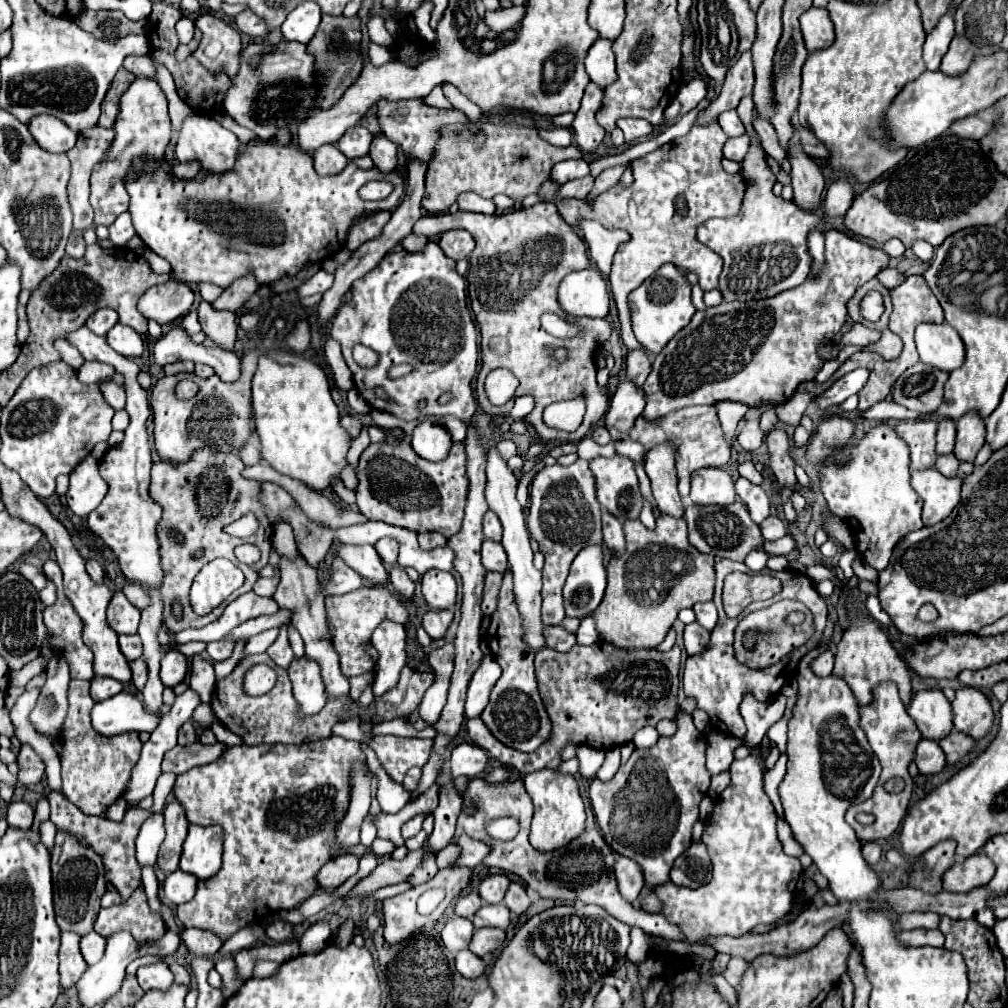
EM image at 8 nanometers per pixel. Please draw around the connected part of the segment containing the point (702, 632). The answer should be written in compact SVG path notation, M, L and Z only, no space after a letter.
M690 623L684 629L684 647L688 655L698 655L706 649L706 643L710 641L710 631L700 627L698 623Z

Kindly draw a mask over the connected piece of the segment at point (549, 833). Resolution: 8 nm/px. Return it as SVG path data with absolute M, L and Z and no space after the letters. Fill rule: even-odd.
M540 769L524 777L526 791L534 803L534 819L530 843L538 851L554 851L576 839L586 827L584 803L578 793L578 783L572 775L560 775L556 769Z

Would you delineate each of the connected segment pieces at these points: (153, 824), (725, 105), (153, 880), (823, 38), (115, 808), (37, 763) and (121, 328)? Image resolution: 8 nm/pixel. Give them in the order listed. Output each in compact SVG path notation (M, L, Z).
M152 813L136 839L136 859L140 865L154 865L158 857L158 849L164 841L164 815Z
M746 51L734 67L730 67L730 71L726 73L724 85L722 85L722 93L718 95L716 101L712 101L704 115L698 115L698 123L710 123L710 119L716 119L722 111L728 109L736 109L740 99L744 95L752 95L752 87L754 87L754 67L752 67L752 55L750 51Z
M142 867L142 885L146 889L146 895L148 895L148 903L150 903L150 909L154 913L160 915L160 899L158 899L158 877L154 873L154 867Z
M818 7L806 9L800 15L800 29L804 33L806 49L810 53L818 49L826 49L834 43L834 25L826 9L818 9Z
M118 799L118 803L112 803L110 811L106 811L106 815L104 815L104 817L106 817L106 819L110 819L110 821L122 821L122 819L124 819L126 809L128 809L126 801L124 801L124 799Z
M22 745L20 753L18 753L18 781L28 787L28 785L36 785L42 781L42 775L44 775L44 763L42 759L28 747L28 745Z
M116 323L108 331L106 341L114 351L118 351L124 357L140 357L142 351L144 351L142 337L132 327L126 327L126 325L120 325L120 323Z

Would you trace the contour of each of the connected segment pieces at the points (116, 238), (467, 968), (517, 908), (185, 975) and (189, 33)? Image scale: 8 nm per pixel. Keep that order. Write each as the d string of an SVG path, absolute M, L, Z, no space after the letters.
M122 213L122 215L112 223L112 227L108 227L108 229L110 229L110 241L112 241L116 247L124 247L124 245L136 235L134 225L132 225L132 219L130 219L130 213Z
M464 949L456 955L456 969L466 977L466 979L476 979L486 971L486 963L474 955L472 951Z
M510 883L506 897L504 897L504 903L514 915L522 915L530 907L530 897L526 895L526 889L522 885Z
M170 963L170 971L174 973L176 983L180 983L180 985L184 985L184 987L190 987L190 973L188 973L182 965L178 965L178 963Z
M184 15L184 17L176 23L176 33L178 33L180 43L190 43L192 37L194 37L194 21Z

